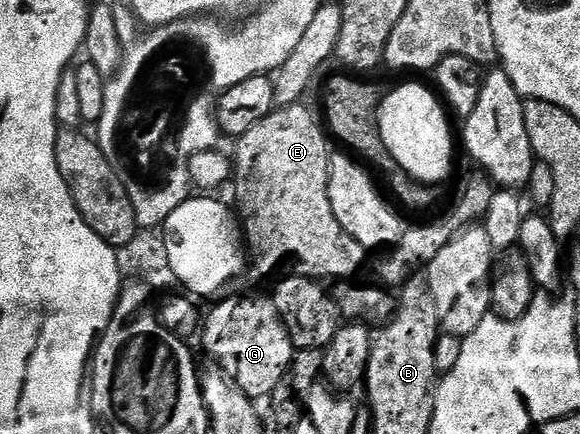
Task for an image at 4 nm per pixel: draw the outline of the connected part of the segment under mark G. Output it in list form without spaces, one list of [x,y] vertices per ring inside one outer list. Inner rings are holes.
[[[223,297],[210,310],[210,315],[205,315],[204,325],[200,330],[202,346],[211,354],[213,365],[218,366],[224,373],[230,375],[232,381],[242,389],[252,400],[269,399],[271,392],[284,380],[288,368],[292,364],[296,353],[294,342],[290,338],[288,328],[280,320],[273,301],[266,298],[226,298]]]

